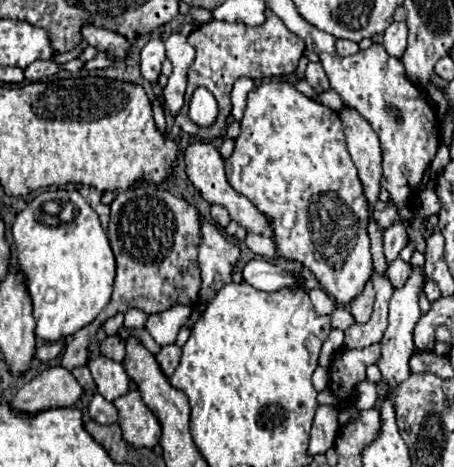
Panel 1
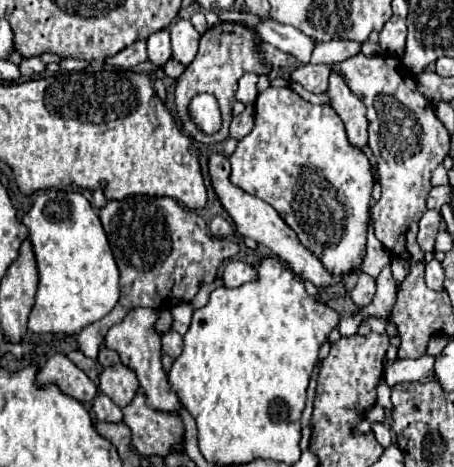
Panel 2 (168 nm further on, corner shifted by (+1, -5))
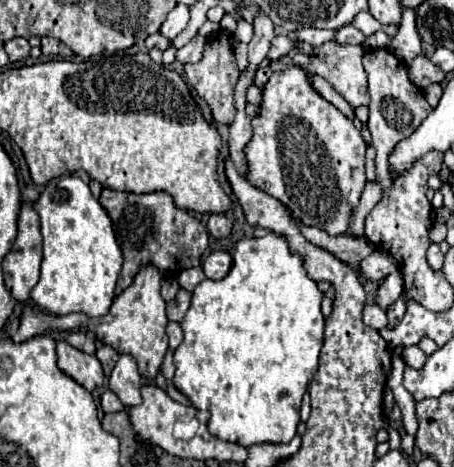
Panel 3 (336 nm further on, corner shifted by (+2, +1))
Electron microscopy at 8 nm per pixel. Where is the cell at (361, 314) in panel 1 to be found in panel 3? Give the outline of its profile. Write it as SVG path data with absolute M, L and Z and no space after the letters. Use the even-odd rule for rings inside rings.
M374 250L370 256L366 256L366 258L362 260L360 270L362 270L362 276L364 276L366 280L380 282L380 280L384 280L390 272L398 270L398 262L396 262L394 256L390 256L388 252Z

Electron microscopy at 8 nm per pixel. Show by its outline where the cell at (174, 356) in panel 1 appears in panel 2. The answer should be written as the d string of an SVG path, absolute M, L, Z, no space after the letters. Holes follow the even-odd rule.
M175 330L165 334L161 338L161 342L163 342L163 352L167 352L171 358L179 358L179 354L183 350L183 338Z

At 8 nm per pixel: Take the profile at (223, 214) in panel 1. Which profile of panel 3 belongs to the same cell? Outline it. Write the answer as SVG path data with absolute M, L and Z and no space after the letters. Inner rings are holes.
M212 214L208 220L208 232L214 238L226 238L232 230L232 222L224 214Z

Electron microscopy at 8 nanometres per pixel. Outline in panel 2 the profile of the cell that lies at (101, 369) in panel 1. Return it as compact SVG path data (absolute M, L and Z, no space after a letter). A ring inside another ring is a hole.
M123 364L109 366L99 376L99 390L107 394L119 408L125 408L139 388L137 376Z

